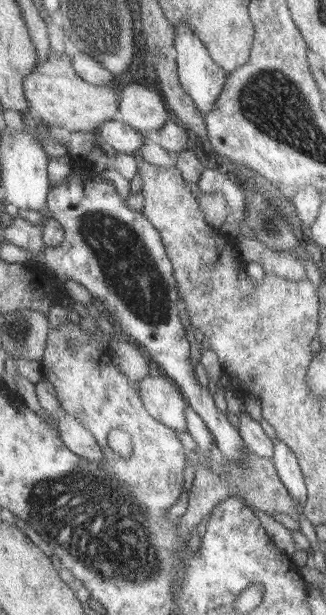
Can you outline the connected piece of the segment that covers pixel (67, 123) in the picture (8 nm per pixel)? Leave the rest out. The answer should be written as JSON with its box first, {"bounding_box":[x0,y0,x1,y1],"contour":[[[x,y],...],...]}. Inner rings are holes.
{"bounding_box":[23,50,119,132],"contour":[[[49,50],[49,58],[37,62],[35,70],[23,80],[23,94],[27,99],[29,110],[43,123],[67,132],[95,132],[105,121],[119,118],[116,84],[94,86],[77,76],[70,60],[71,54],[55,54]]]}

